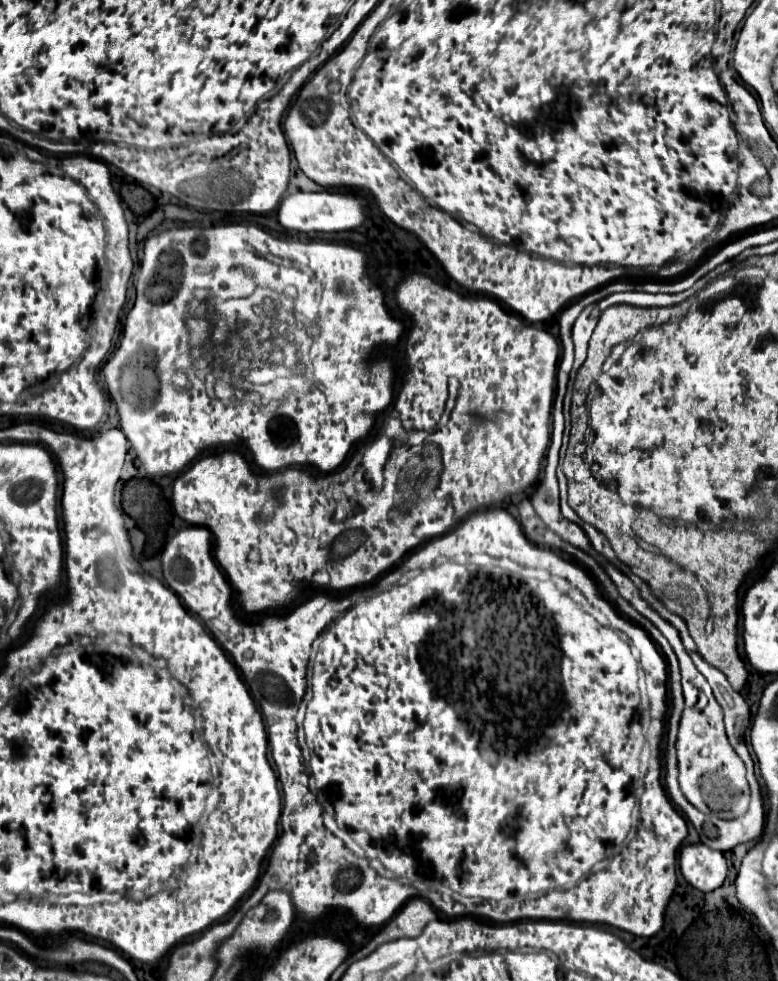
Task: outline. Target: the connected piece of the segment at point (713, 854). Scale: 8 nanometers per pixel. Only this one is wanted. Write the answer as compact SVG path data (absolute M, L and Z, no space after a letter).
M687 844L679 852L679 868L683 878L697 890L711 892L719 888L727 876L727 862L719 850L705 844Z

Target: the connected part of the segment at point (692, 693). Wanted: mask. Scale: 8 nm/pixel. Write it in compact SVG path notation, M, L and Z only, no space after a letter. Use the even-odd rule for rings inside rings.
M657 612L649 614L647 620L651 620L661 634L669 640L673 646L679 668L681 668L681 686L683 686L683 698L685 708L679 720L679 732L677 732L677 760L679 760L679 786L683 796L701 810L707 816L717 818L737 818L741 816L749 806L749 784L745 780L745 764L739 756L735 756L735 750L731 748L725 728L723 728L723 710L717 704L711 686L707 680L697 672L695 664L689 660L689 654L685 652L679 632L665 622ZM703 700L703 704L699 704ZM695 714L695 716L691 716Z

